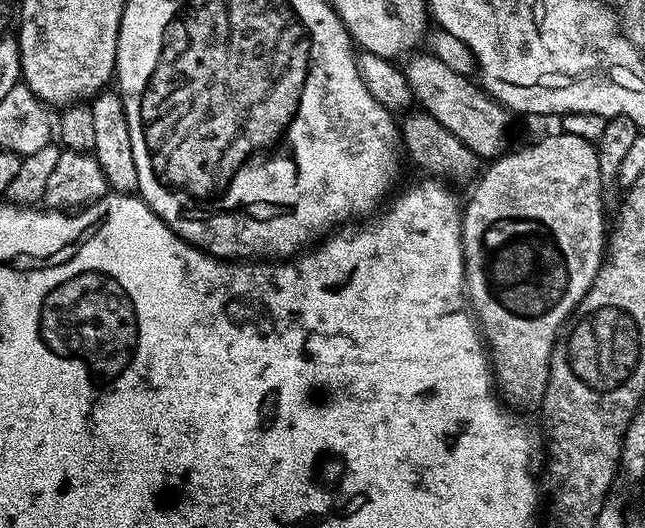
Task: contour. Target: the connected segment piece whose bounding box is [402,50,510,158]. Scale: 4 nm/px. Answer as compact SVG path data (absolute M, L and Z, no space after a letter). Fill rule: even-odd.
M420 50L409 55L403 61L402 67L415 103L423 111L438 118L438 122L442 122L442 126L446 126L446 130L450 130L450 134L454 134L454 138L463 142L475 156L495 158L505 155L509 147L507 144L510 112L499 100L488 95L469 77L450 70L450 66L446 66L446 62L432 55L431 51Z

